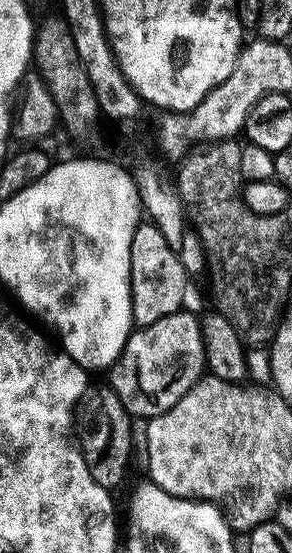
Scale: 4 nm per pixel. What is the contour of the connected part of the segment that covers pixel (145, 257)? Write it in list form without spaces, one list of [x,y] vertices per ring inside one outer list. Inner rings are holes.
[[[149,220],[139,221],[130,249],[130,303],[133,321],[138,326],[156,324],[156,320],[164,320],[164,316],[172,316],[172,312],[183,309],[186,281],[188,275],[184,264],[176,252],[172,252],[168,240],[164,240],[164,232],[160,232],[160,228],[156,228]]]

